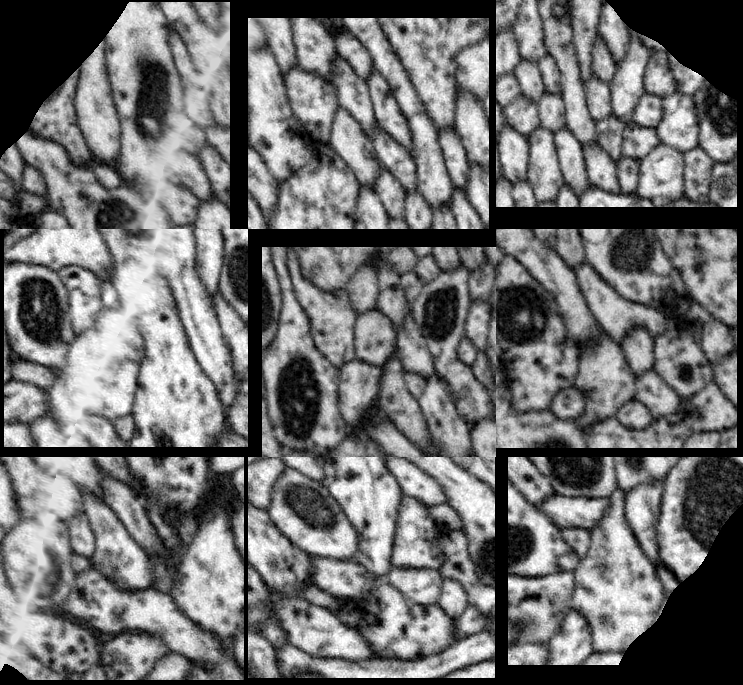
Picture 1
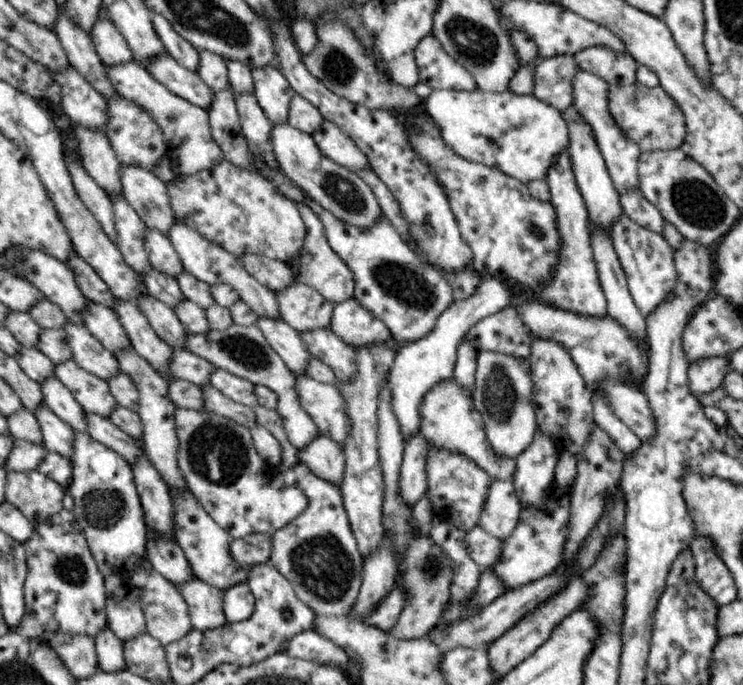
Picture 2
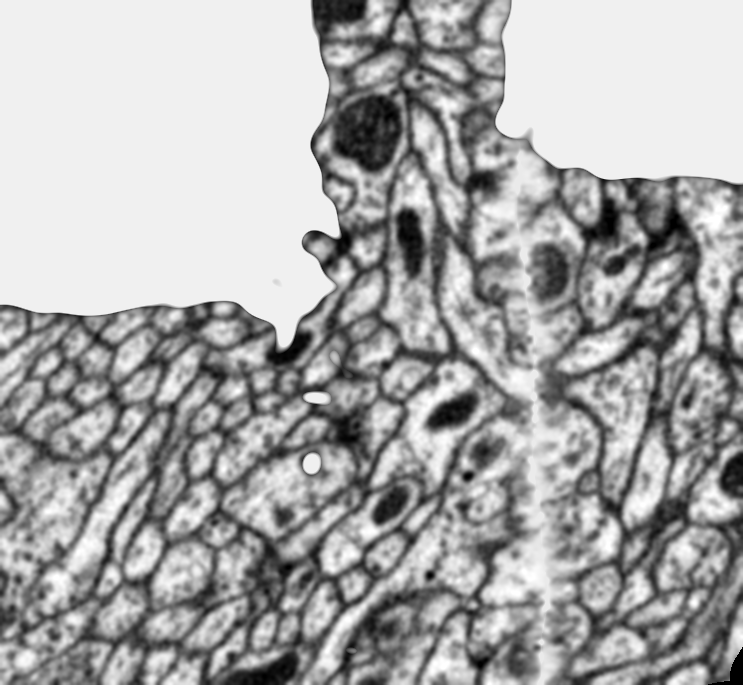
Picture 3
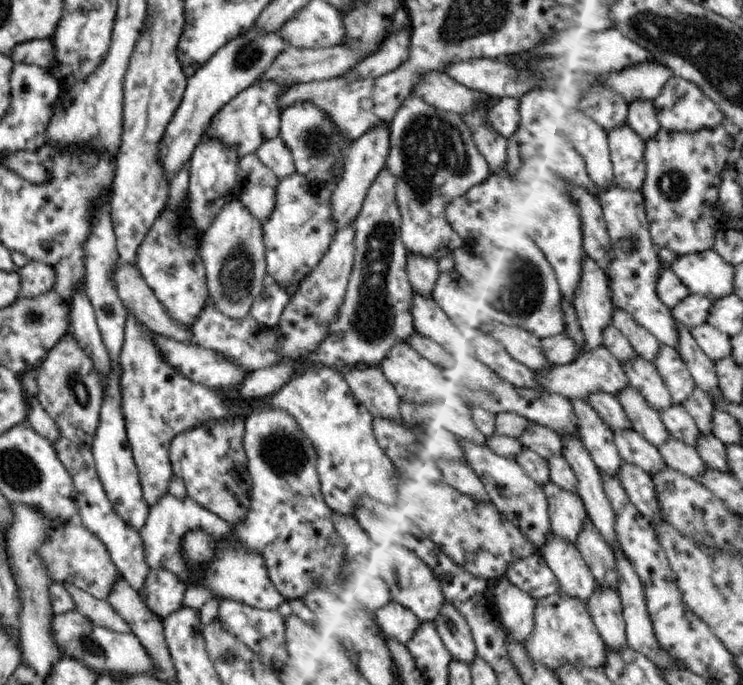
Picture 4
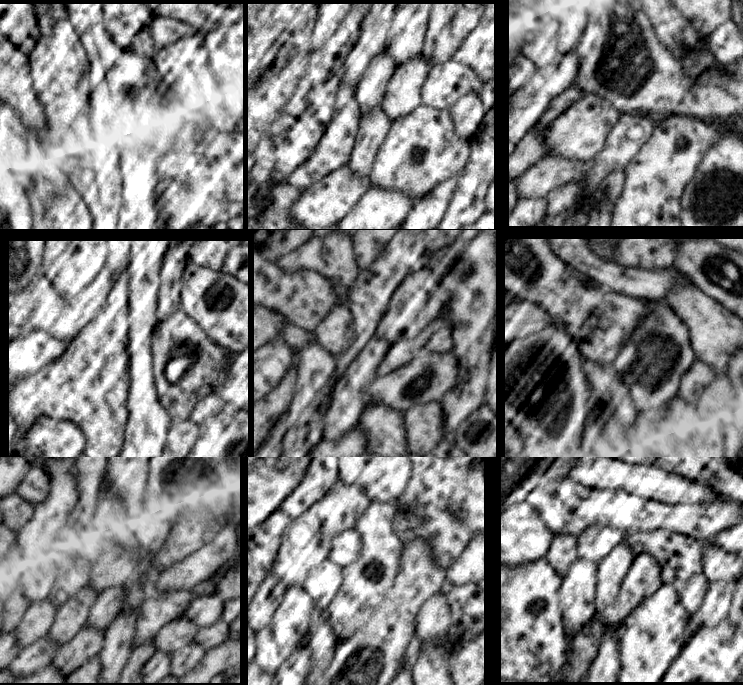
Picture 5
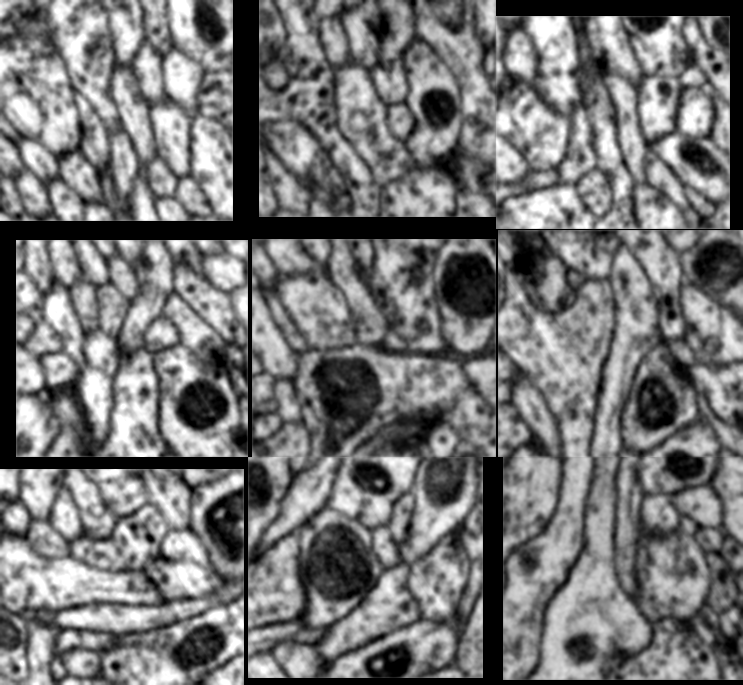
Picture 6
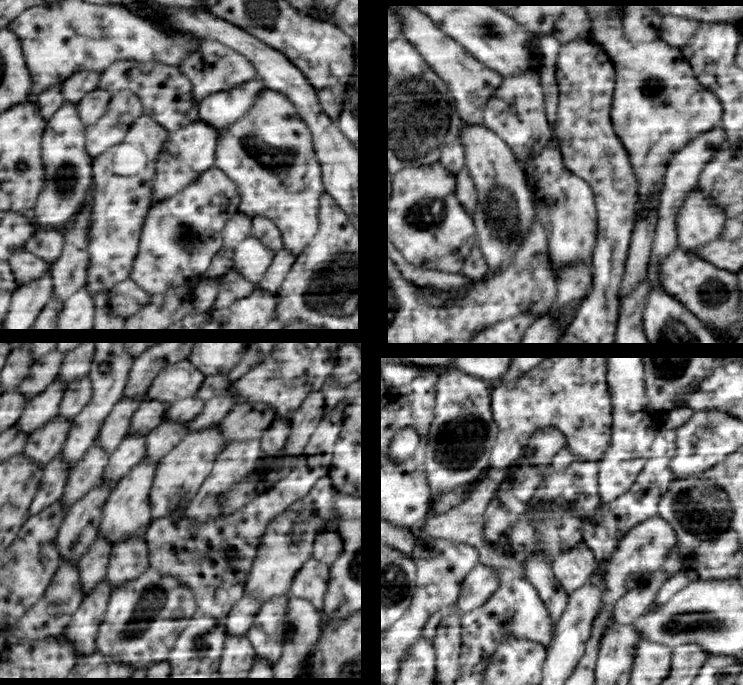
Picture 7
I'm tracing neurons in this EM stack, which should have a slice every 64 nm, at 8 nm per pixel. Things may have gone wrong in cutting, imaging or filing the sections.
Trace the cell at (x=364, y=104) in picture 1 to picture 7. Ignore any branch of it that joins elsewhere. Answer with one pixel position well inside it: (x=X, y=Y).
(x=82, y=633)

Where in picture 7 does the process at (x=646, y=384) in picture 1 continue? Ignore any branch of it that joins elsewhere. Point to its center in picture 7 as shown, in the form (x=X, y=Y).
(x=110, y=131)

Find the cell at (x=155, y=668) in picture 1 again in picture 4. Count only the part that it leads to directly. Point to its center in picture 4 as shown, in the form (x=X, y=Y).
(x=36, y=278)

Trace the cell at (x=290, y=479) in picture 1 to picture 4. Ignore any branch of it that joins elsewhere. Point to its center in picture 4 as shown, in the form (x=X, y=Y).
(x=231, y=249)

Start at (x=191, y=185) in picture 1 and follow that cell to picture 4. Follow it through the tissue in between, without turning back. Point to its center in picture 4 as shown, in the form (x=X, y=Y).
(x=431, y=657)

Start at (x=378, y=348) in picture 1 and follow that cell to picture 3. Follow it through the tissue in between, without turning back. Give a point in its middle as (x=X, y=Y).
(x=348, y=394)

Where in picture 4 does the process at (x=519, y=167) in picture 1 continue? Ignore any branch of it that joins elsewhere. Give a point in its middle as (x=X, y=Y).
(x=644, y=421)

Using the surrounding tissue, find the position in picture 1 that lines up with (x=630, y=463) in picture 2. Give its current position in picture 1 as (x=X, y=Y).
(x=299, y=662)

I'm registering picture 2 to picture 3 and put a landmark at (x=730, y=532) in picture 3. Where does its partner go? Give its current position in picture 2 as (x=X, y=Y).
(x=679, y=144)

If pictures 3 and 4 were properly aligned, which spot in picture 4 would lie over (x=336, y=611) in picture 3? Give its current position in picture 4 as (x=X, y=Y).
(x=411, y=647)

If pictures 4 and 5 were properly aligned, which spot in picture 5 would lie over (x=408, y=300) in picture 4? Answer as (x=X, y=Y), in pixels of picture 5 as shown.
(x=590, y=47)

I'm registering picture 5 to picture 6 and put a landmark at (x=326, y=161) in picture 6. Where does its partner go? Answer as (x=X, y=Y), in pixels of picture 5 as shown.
(x=276, y=493)

